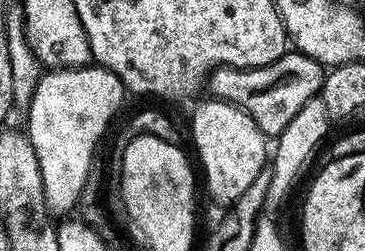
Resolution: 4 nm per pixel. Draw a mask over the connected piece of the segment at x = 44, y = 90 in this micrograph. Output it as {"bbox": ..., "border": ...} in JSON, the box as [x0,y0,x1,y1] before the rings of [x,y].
{"bbox":[27,65,127,212],"border":[[[96,65],[49,69],[42,74],[27,112],[27,134],[39,161],[45,204],[50,212],[69,211],[81,202],[83,185],[94,170],[93,154],[109,122],[127,98],[123,81],[107,68]]]}

